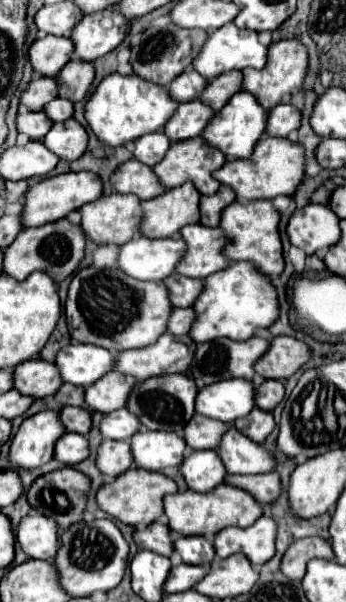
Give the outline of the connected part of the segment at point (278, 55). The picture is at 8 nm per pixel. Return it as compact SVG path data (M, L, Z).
M284 39L272 43L268 49L268 65L264 69L244 69L244 89L260 99L260 105L272 109L282 103L286 95L300 89L308 71L308 49L298 39Z

